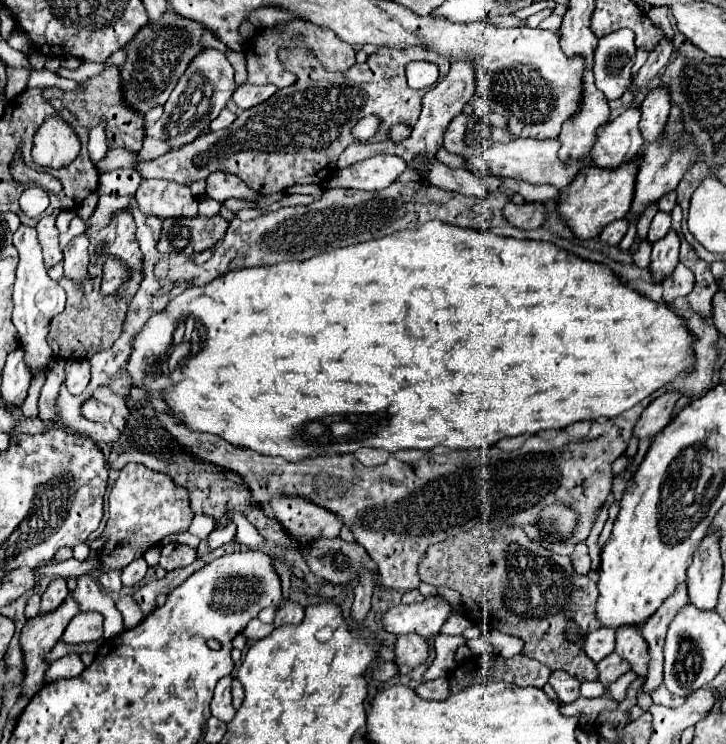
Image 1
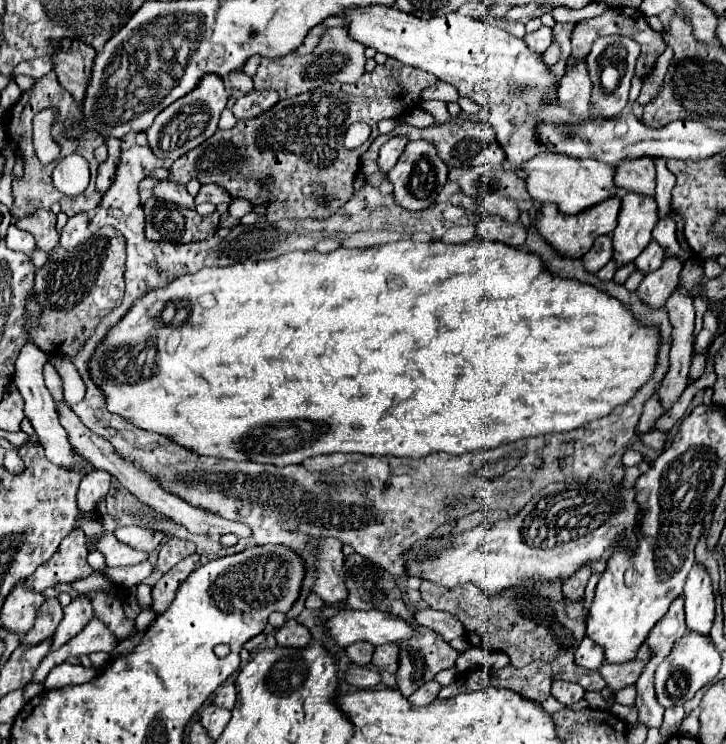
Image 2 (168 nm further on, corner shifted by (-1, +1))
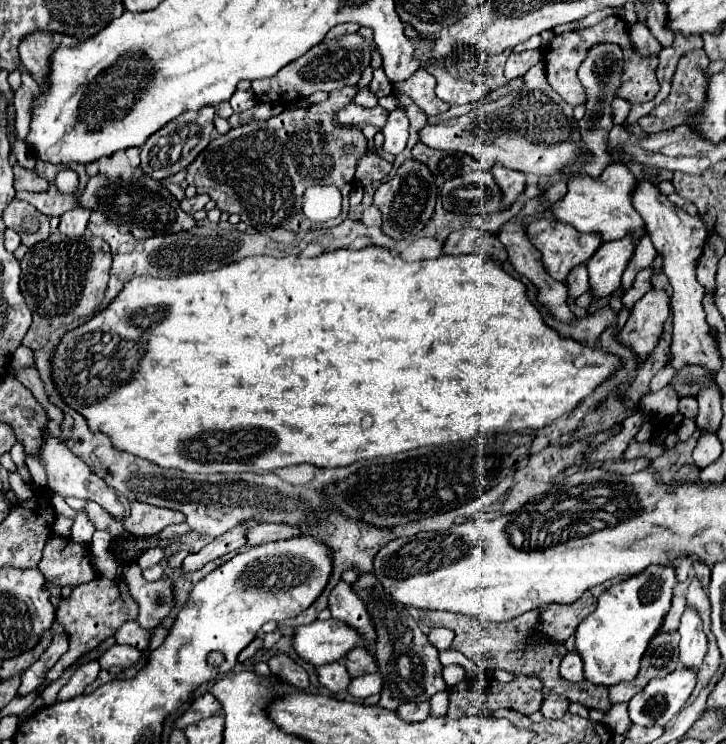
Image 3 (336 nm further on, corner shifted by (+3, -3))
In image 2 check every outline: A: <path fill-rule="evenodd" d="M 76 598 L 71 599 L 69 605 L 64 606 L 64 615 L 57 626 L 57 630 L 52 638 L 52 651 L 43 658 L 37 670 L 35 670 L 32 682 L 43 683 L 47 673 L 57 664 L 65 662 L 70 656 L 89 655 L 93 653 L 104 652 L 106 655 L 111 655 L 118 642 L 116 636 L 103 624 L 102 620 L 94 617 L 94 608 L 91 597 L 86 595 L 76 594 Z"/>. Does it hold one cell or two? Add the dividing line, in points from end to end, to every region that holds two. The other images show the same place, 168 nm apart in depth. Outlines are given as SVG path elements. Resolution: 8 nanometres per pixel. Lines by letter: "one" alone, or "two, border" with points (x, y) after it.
A: two, border (94, 617), (74, 636), (57, 648), (52, 649)

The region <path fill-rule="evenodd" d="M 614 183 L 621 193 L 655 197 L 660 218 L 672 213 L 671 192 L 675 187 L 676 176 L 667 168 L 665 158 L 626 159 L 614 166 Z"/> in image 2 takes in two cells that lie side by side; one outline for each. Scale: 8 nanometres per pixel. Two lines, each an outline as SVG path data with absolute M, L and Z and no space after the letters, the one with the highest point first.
M640 157L620 162L619 165L614 166L614 183L621 193L654 197L656 188L654 159Z
M655 157L654 165L656 169L655 200L658 206L659 217L668 217L672 213L671 192L675 187L676 176L667 168L665 158Z

